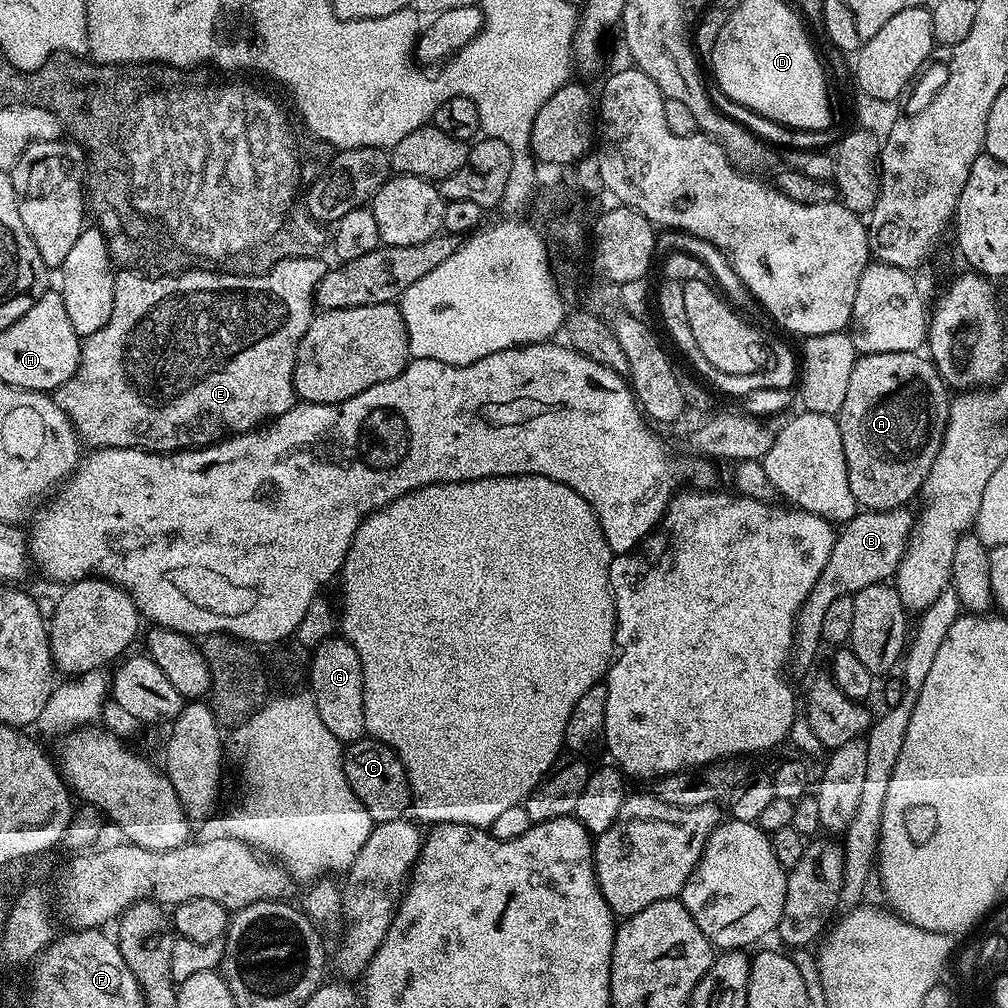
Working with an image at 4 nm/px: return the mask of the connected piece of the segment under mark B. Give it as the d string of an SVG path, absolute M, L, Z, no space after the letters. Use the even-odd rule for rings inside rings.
M907 507L885 512L860 510L854 518L843 521L836 533L834 546L826 558L826 566L822 566L822 574L818 574L818 582L814 582L814 590L810 590L808 600L801 606L800 615L796 618L798 631L790 661L793 677L804 676L811 670L812 663L816 660L816 651L822 648L822 618L834 598L852 596L866 586L883 584L895 577L914 527L913 513L908 511Z

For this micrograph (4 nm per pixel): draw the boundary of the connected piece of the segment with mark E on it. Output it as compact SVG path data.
M293 256L287 260L279 260L273 268L266 272L261 272L254 276L237 276L231 272L223 270L189 270L179 274L169 274L167 276L156 276L153 278L148 274L120 274L117 275L114 282L114 310L110 314L110 318L106 322L106 326L102 326L102 330L94 330L94 334L83 337L80 345L80 361L78 362L78 370L66 382L62 382L62 386L57 388L54 393L56 405L68 415L68 421L75 428L77 436L85 445L97 448L140 448L144 452L178 452L189 448L199 448L217 443L227 437L235 436L242 432L251 432L257 426L263 425L265 422L271 422L276 417L286 414L286 410L290 410L292 405L297 403L298 397L296 387L292 381L294 374L294 362L296 361L296 351L298 350L298 342L302 338L302 334L306 334L306 330L310 326L314 315L314 298L315 290L322 280L326 271L326 264L320 261L316 256Z

